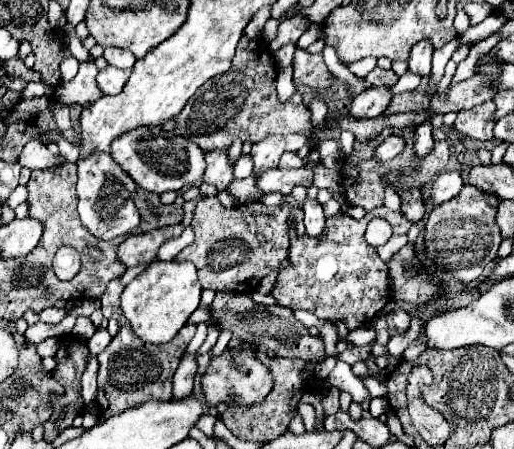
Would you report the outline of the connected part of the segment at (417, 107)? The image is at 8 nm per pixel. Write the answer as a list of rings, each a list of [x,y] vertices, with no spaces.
[[[405,91],[401,95],[393,95],[391,107],[383,111],[383,115],[397,115],[407,111],[425,111],[429,107],[430,97],[425,97],[423,91]]]

